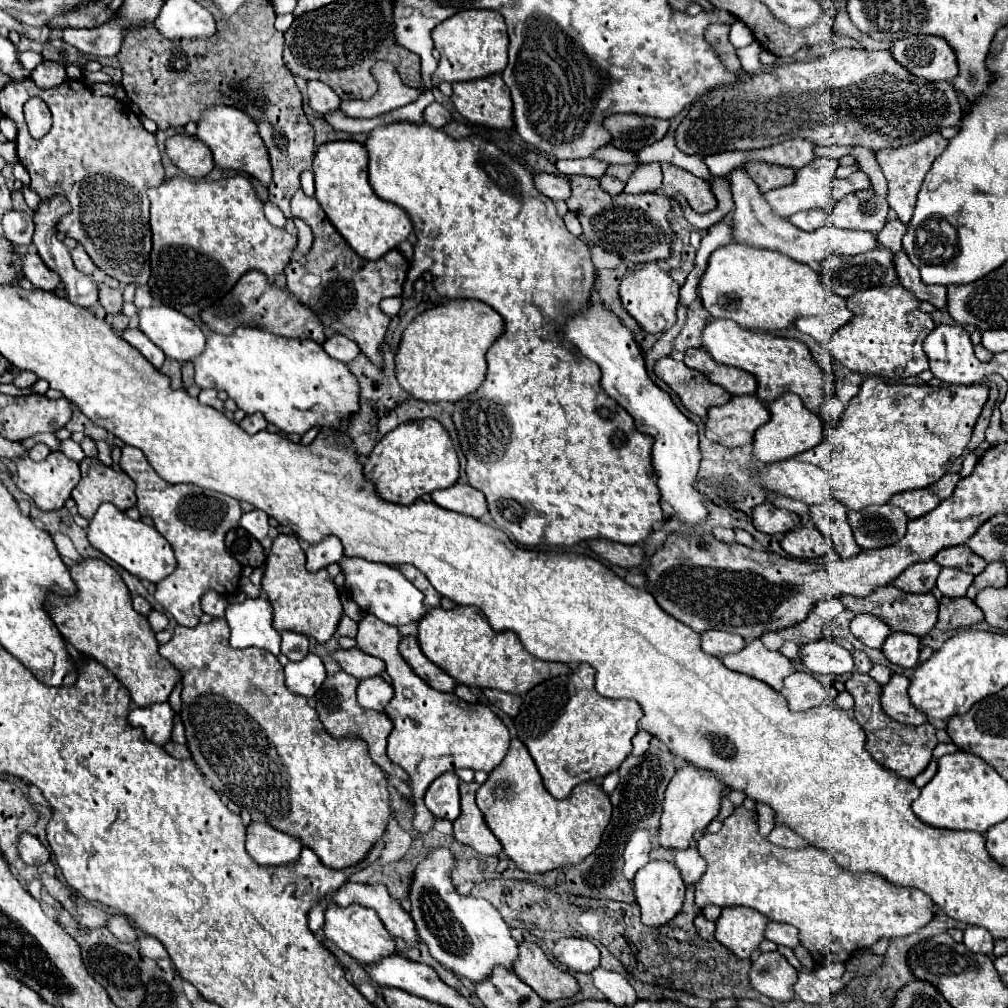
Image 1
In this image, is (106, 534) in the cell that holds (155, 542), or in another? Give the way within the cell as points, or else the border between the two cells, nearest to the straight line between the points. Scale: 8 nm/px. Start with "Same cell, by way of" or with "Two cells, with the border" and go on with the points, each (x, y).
Same cell, by way of (120, 542)

